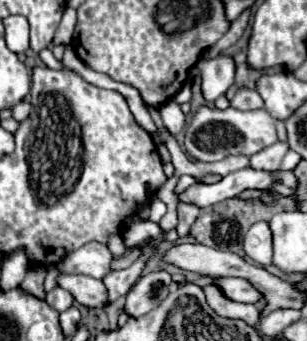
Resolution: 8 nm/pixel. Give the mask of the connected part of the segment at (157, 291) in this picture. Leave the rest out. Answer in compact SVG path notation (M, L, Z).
M163 270L141 276L137 280L137 284L125 296L123 312L129 318L151 312L153 308L157 308L161 304L163 298L169 296L169 284L171 284L171 274L163 272Z

